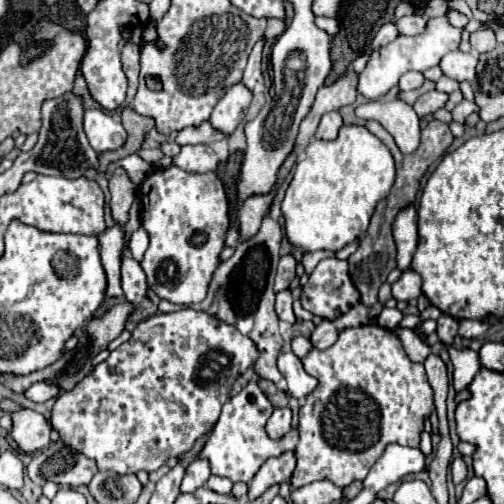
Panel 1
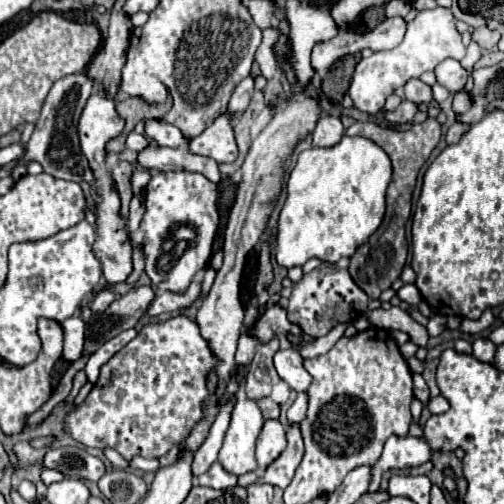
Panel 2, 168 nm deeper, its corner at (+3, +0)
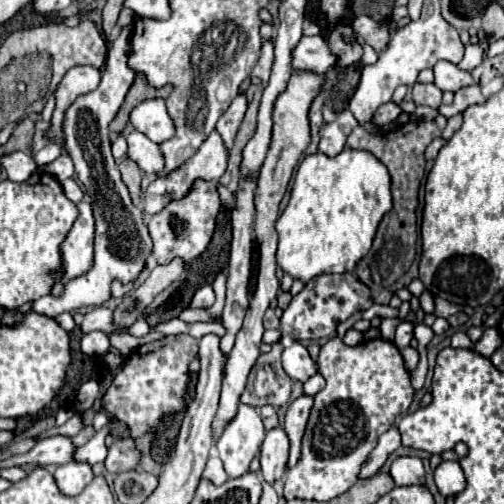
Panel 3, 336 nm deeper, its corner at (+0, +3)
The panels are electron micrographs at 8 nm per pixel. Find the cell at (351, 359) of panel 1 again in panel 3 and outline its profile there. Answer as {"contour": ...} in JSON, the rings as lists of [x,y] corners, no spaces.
{"contour":[[[335,337],[321,347],[317,365],[319,373],[327,379],[327,385],[323,391],[315,395],[315,405],[311,409],[311,417],[301,443],[301,459],[285,475],[285,499],[329,501],[353,487],[361,471],[361,465],[365,463],[367,455],[375,449],[379,435],[391,429],[395,425],[395,417],[407,413],[413,401],[409,373],[403,367],[399,349],[391,341],[373,339],[359,343],[357,347],[347,347],[339,337]]]}

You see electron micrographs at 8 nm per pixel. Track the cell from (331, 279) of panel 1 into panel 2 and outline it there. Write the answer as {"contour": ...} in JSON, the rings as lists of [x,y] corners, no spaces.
{"contour":[[[322,264],[306,274],[292,290],[288,304],[288,320],[302,326],[304,334],[318,338],[328,334],[340,322],[354,322],[358,316],[366,312],[368,296],[354,284],[348,274],[348,268],[340,268],[336,264]]]}

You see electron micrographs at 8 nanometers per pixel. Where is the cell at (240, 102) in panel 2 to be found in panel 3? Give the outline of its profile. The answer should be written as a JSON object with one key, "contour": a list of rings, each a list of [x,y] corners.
{"contour":[[[237,95],[235,101],[231,103],[231,107],[217,121],[217,133],[221,135],[227,151],[231,151],[231,147],[233,147],[233,139],[243,121],[245,111],[247,111],[247,99],[245,99],[245,95]]]}

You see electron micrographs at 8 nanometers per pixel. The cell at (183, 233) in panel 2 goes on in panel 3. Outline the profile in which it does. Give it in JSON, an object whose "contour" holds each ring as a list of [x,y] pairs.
{"contour":[[[195,181],[189,195],[179,201],[171,201],[161,213],[149,221],[149,233],[153,239],[153,257],[157,263],[169,263],[173,257],[181,257],[185,263],[197,259],[211,241],[215,231],[215,219],[221,211],[217,185],[213,181]]]}

